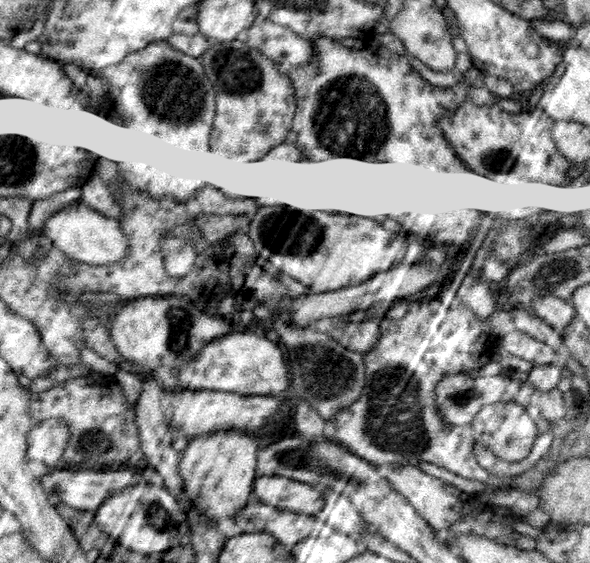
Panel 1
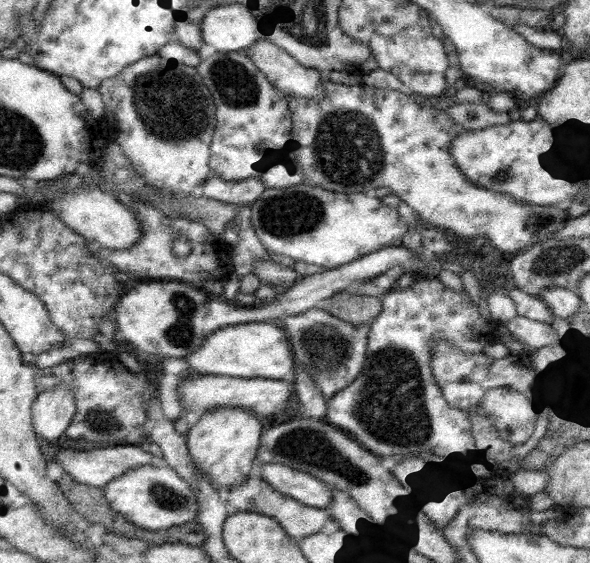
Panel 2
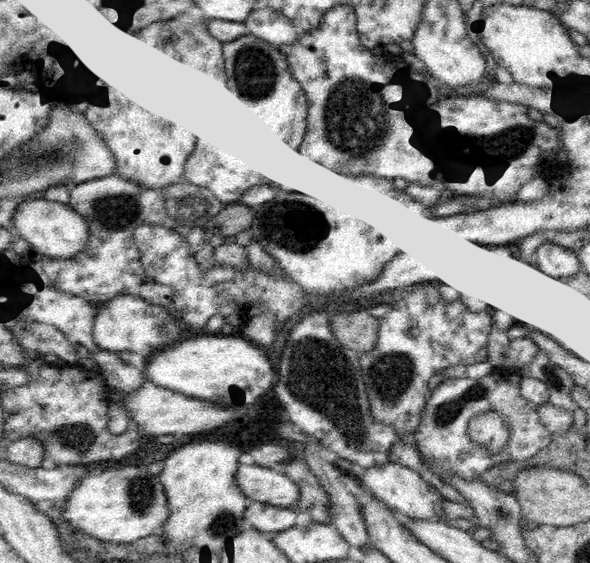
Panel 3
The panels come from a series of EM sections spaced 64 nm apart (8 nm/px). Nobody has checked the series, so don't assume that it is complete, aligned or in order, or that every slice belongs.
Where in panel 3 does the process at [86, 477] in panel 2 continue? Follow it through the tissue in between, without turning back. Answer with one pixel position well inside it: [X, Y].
[40, 486]

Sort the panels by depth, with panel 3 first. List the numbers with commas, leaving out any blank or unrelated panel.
3, 1, 2

